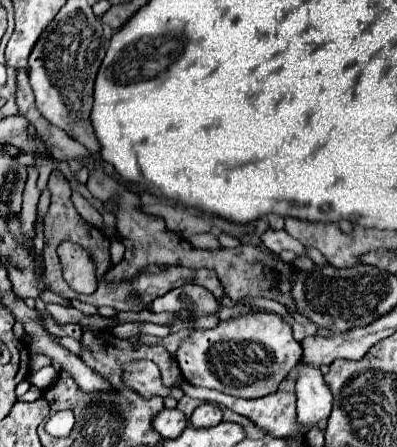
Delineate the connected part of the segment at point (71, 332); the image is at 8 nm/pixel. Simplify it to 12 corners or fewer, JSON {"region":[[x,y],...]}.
{"region":[[37,311],[49,333],[71,336],[80,341],[83,331],[79,324],[57,326],[48,312]]}

